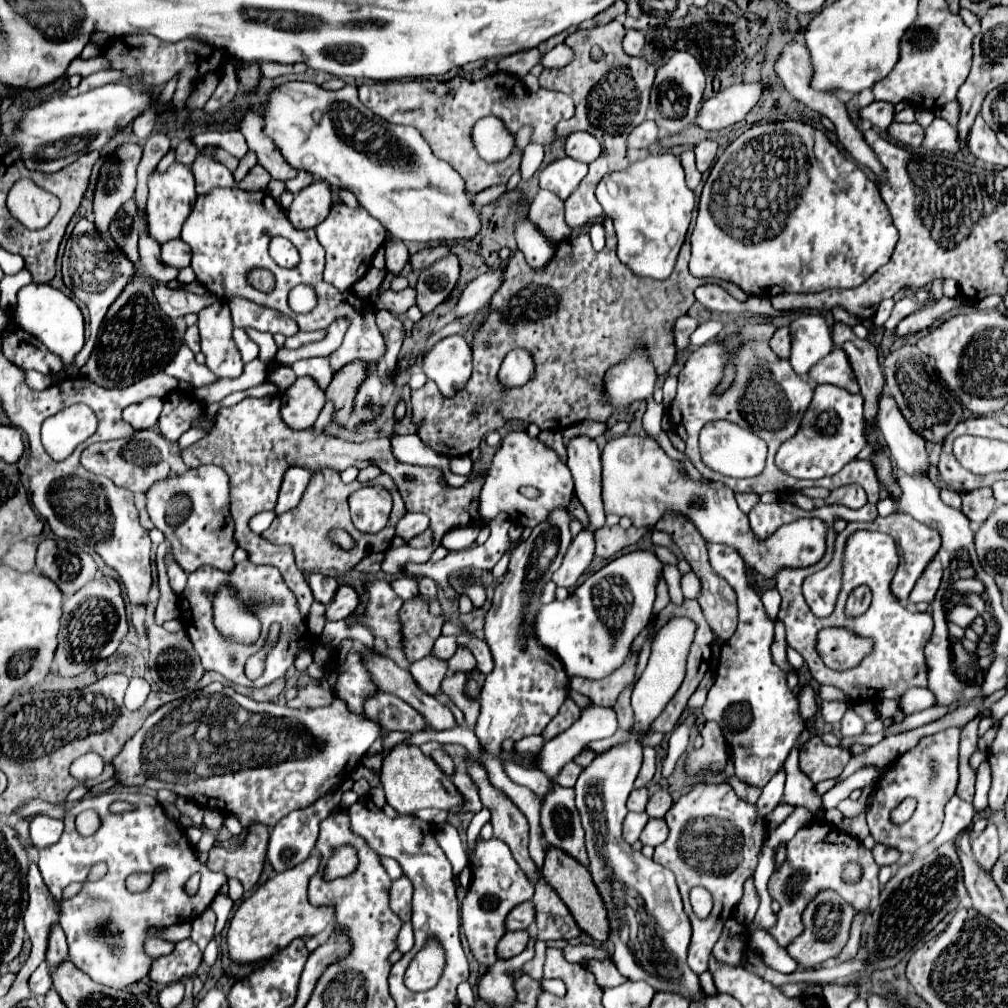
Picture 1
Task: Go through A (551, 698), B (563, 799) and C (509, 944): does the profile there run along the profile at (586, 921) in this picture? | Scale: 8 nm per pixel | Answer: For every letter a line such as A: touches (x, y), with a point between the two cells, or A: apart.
A: touches (544, 859)
B: touches (568, 854)
C: apart

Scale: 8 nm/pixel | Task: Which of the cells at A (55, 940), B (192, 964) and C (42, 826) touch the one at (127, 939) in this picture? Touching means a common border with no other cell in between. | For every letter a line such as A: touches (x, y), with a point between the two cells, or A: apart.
A: touches (65, 939)
B: touches (149, 967)
C: touches (59, 840)

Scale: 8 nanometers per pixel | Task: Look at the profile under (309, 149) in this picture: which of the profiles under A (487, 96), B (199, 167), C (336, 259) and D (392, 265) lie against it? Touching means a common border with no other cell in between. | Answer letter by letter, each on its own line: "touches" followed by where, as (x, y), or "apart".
A: touches (422, 138)
B: apart
C: touches (375, 218)
D: touches (401, 240)

